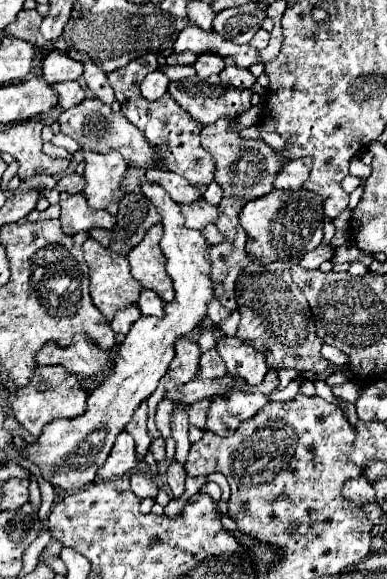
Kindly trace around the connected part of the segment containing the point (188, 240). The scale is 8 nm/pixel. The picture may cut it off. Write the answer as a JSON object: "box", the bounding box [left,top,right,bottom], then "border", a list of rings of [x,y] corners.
{"box":[18,183,214,477],"border":[[[142,183],[142,193],[156,205],[156,211],[162,215],[164,235],[160,247],[166,255],[166,271],[174,281],[176,297],[164,305],[164,317],[140,317],[124,343],[118,347],[114,371],[106,377],[106,381],[96,387],[88,397],[86,413],[72,421],[52,421],[44,425],[42,435],[36,443],[32,443],[26,451],[18,449],[24,457],[36,463],[42,471],[42,477],[96,477],[98,469],[108,459],[108,453],[118,437],[124,431],[126,423],[132,419],[136,407],[150,397],[156,389],[160,377],[166,373],[170,361],[174,359],[174,343],[176,339],[192,333],[206,315],[208,301],[214,297],[210,283],[210,261],[206,257],[208,241],[202,231],[188,229],[184,225],[184,215],[180,205],[170,199],[170,195],[158,183]]]}

